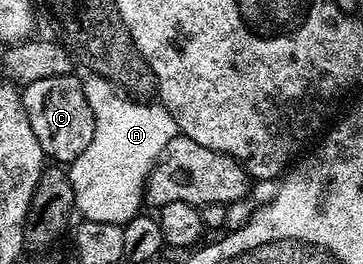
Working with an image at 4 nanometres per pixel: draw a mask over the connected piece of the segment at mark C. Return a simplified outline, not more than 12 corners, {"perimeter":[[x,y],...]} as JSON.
{"perimeter":[[75,73],[23,87],[24,111],[53,163],[94,137]]}

